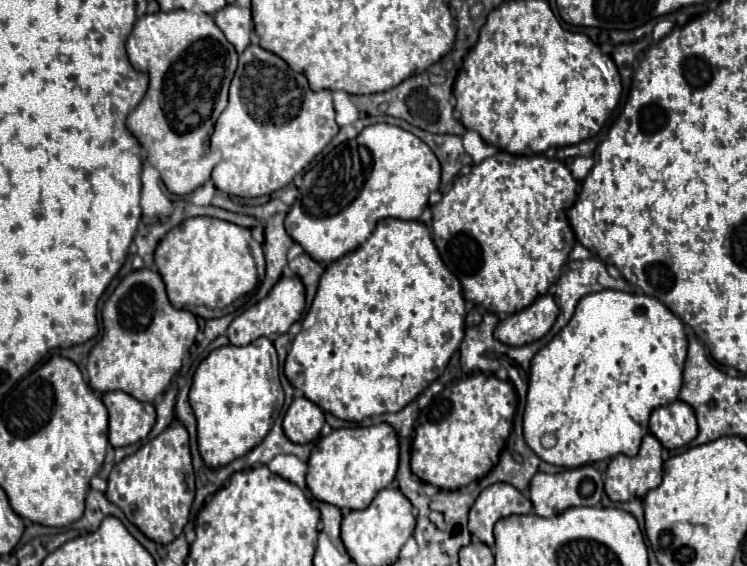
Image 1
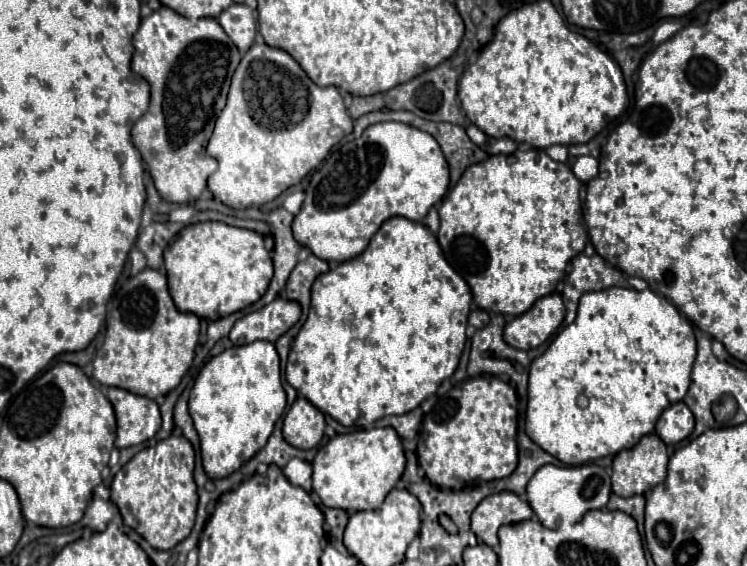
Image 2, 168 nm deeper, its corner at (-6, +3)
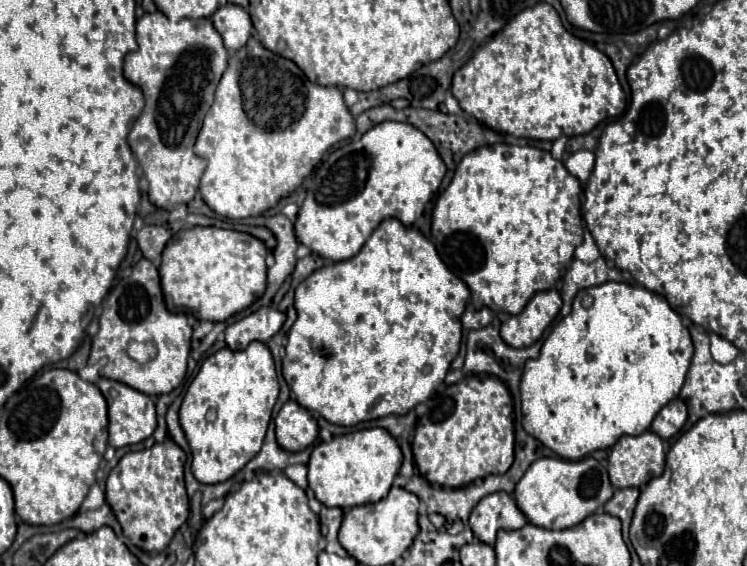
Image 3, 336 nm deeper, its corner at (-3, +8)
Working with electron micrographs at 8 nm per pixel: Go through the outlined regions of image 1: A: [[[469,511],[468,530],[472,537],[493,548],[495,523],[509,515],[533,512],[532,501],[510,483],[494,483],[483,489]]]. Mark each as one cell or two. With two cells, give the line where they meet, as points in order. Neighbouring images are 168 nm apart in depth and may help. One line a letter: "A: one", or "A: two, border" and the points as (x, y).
A: one

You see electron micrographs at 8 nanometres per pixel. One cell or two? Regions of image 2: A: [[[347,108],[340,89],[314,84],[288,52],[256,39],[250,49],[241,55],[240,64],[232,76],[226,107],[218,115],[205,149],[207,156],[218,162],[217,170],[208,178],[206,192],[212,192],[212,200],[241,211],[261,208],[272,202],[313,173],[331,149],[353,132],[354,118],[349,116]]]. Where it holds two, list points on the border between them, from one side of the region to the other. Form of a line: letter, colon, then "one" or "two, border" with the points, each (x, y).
A: one

